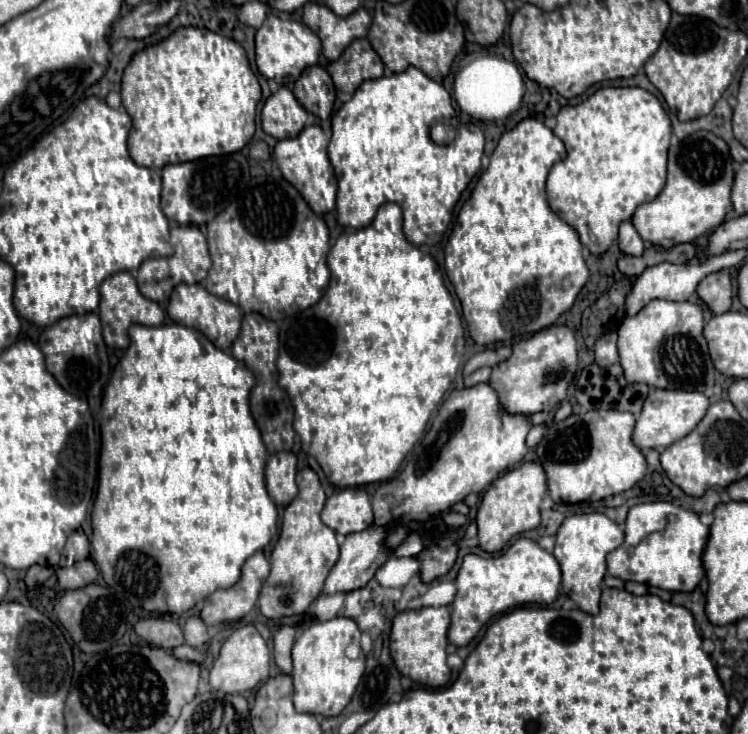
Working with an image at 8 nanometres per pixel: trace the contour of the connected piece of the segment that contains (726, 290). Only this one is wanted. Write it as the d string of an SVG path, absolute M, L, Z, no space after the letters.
M726 271L710 273L704 277L696 289L698 297L708 305L714 315L722 315L732 305L732 283Z

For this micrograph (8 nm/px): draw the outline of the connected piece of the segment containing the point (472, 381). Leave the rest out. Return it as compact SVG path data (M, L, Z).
M480 367L478 371L474 371L472 375L468 375L466 379L464 379L464 385L466 387L472 387L472 385L476 385L476 383L486 383L488 379L490 379L490 367Z

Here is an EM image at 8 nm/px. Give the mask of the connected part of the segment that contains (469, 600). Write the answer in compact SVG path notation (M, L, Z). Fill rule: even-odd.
M520 537L514 541L502 555L494 557L480 557L480 555L466 555L462 567L456 575L456 597L452 603L452 621L448 629L448 643L462 647L468 645L474 635L498 613L508 609L538 603L548 605L558 597L558 587L562 581L560 565L552 553L544 551L536 541Z

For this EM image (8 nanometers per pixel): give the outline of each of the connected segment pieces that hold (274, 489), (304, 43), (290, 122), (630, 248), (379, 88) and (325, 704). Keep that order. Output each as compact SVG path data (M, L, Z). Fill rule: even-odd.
M276 453L268 457L266 487L276 505L288 505L296 495L296 457L294 453Z
M268 13L264 23L256 31L256 65L258 65L258 71L264 77L274 79L278 85L294 83L296 77L300 77L300 73L306 67L310 67L318 61L320 49L322 49L320 39L304 23L298 23L294 19L280 19L276 13Z
M280 87L274 95L270 95L262 107L262 129L274 139L296 137L300 129L306 125L308 113L296 101L290 89Z
M622 221L620 223L620 233L618 233L618 247L626 255L642 255L644 251L644 241L636 233L632 221Z
M408 67L402 73L380 77L376 81L364 81L356 89L352 99L333 113L331 131L328 157L338 179L338 223L354 229L368 227L372 223L372 217L376 215L376 209L382 203L392 201L400 205L404 213L404 235L410 243L438 243L448 223L452 221L452 209L458 203L462 191L480 171L480 159L485 147L485 137L480 127L458 123L450 93L416 67ZM436 123L452 123L452 127L456 129L456 137L452 143L438 145L432 141L430 129Z
M334 617L330 621L318 621L308 625L294 643L292 659L294 659L294 705L300 713L314 715L340 715L340 711L348 705L352 693L356 691L360 677L364 673L366 657L360 651L356 659L346 655L346 649L354 643L354 635L360 635L358 625L348 617Z

